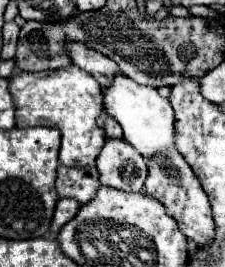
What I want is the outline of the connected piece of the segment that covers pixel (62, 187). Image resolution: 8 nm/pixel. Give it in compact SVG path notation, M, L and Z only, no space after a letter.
M58 166L58 178L56 178L56 192L60 198L74 198L80 204L86 204L96 196L96 190L100 188L100 176L96 166L86 168L68 168Z

